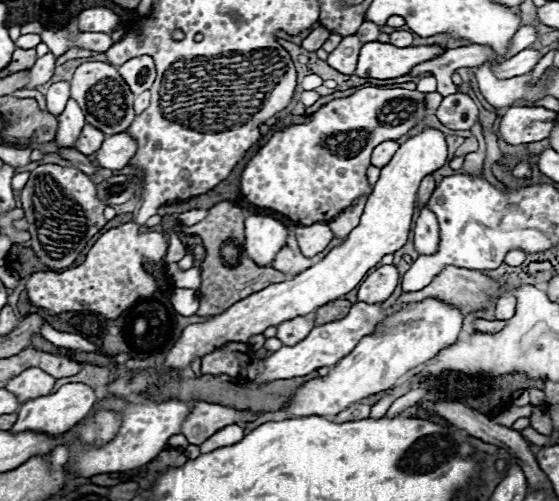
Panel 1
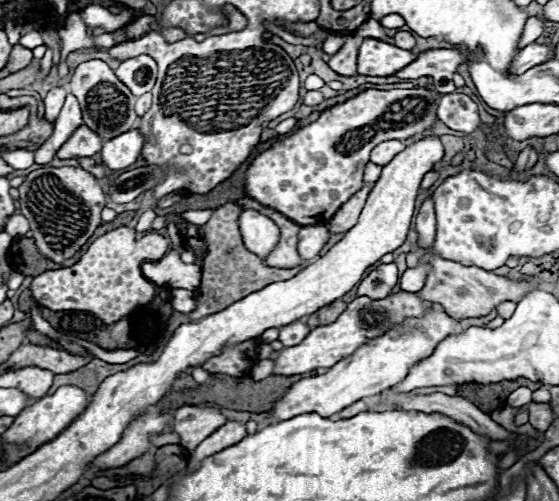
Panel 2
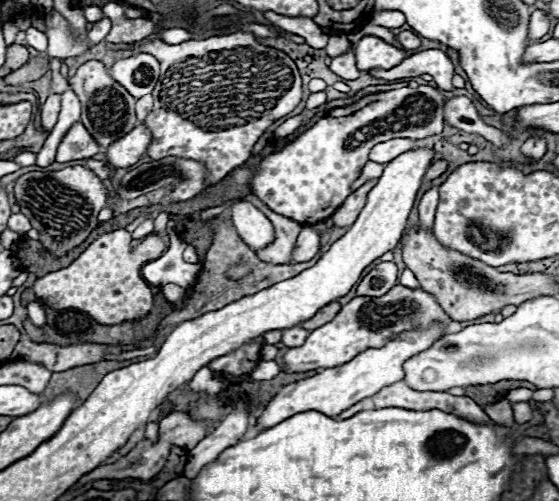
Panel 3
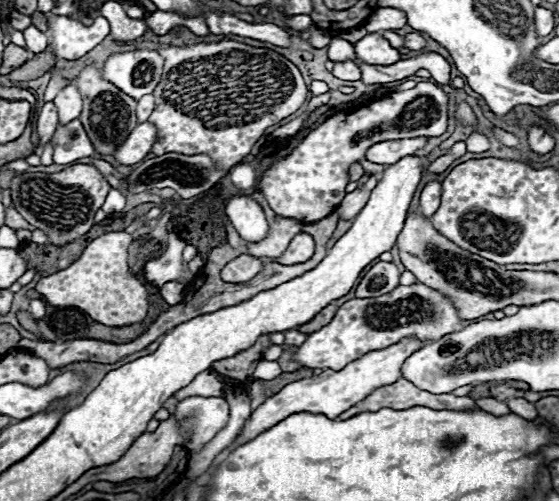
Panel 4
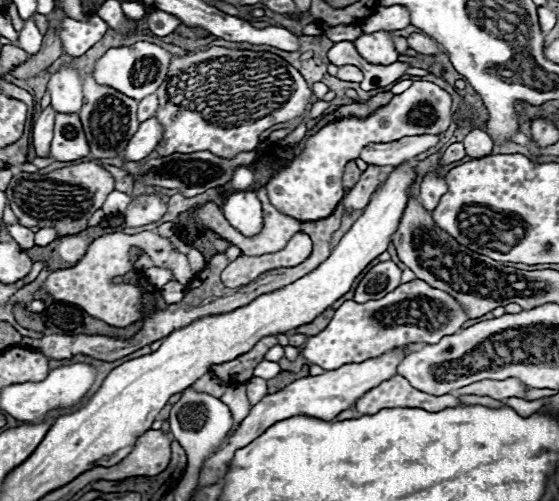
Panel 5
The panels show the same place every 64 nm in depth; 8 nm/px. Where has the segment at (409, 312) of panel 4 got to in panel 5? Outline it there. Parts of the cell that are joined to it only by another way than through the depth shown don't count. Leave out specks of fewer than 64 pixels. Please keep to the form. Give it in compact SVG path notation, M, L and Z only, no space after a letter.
M416 278L412 282L400 284L394 292L380 300L370 300L364 304L354 300L344 302L336 310L330 324L320 334L308 338L308 342L302 346L302 356L310 364L318 364L324 370L338 370L344 364L364 362L414 342L436 344L442 340L442 336L458 332L466 320L468 314L454 296Z

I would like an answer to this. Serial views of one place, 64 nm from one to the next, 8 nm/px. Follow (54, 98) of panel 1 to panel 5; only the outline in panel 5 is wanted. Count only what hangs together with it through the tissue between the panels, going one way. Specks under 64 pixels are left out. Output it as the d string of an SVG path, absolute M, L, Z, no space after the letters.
M46 108L40 118L34 122L32 128L32 144L36 150L36 156L46 158L50 154L50 142L52 142L52 128L54 128L54 110Z

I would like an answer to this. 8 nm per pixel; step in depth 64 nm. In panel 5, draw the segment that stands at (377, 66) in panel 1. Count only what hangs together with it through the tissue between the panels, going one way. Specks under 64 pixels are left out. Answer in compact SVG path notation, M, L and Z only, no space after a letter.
M378 30L372 34L362 34L354 40L356 50L360 52L360 56L364 56L370 64L394 64L398 60L398 52L394 48L392 42L388 42L388 32L386 30Z

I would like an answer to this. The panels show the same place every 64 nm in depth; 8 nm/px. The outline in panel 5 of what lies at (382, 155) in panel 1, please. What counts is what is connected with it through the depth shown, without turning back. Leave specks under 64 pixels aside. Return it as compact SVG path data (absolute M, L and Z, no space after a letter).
M422 134L422 136L406 136L390 144L368 144L362 148L360 158L368 164L398 166L402 162L412 160L420 152L434 148L442 136L444 134Z

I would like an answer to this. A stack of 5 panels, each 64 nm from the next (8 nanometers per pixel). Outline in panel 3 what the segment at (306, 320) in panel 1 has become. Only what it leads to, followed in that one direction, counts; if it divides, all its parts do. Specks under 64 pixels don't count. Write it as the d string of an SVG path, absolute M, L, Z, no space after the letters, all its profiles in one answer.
M300 326L286 328L286 330L282 330L282 342L284 342L288 348L294 348L294 346L302 344L308 334L310 334L310 332L304 330L304 328L300 328Z

